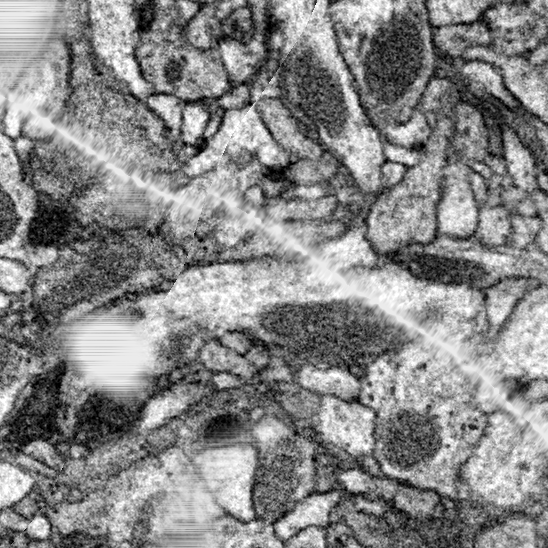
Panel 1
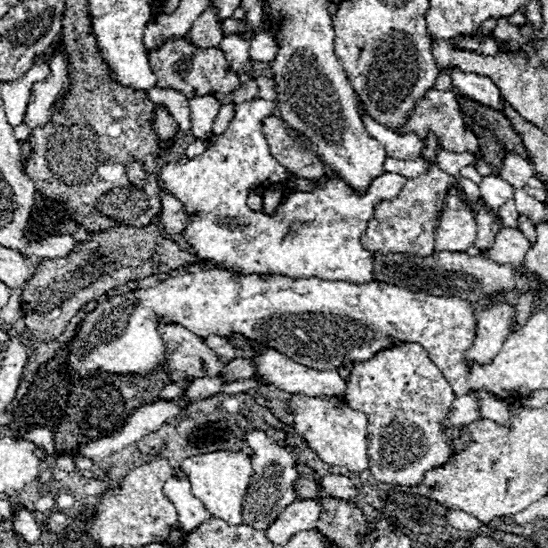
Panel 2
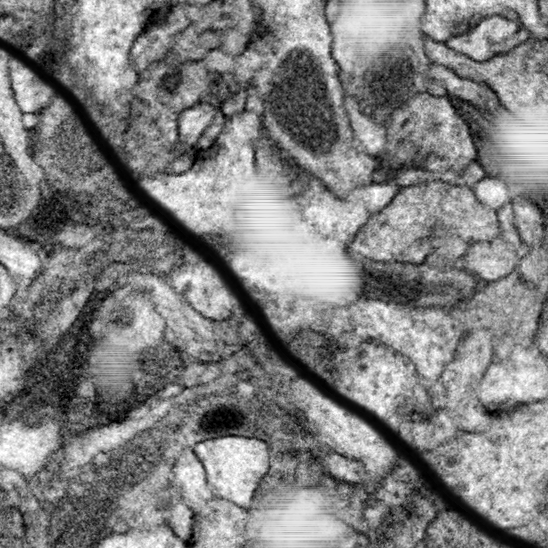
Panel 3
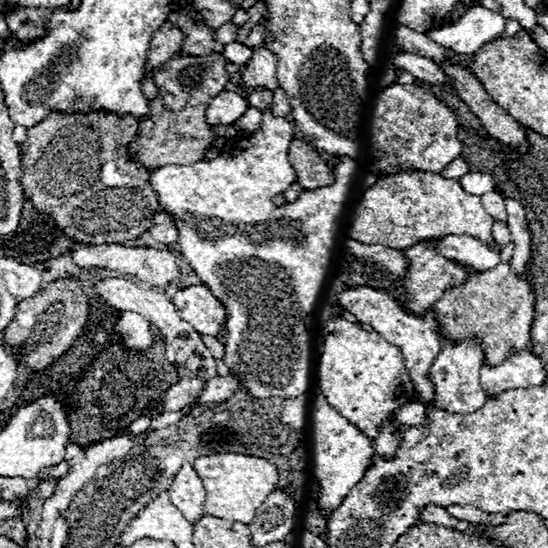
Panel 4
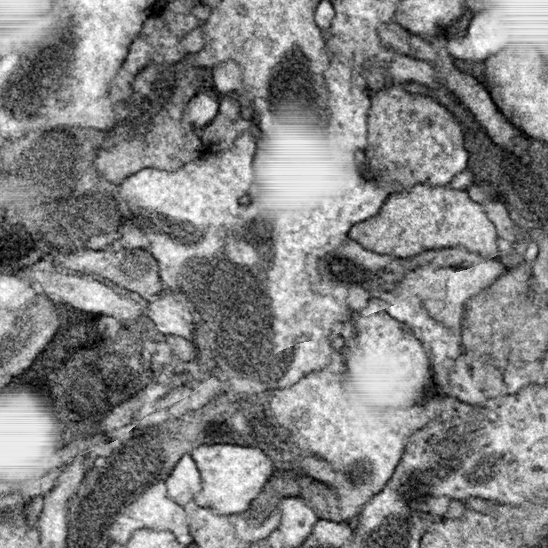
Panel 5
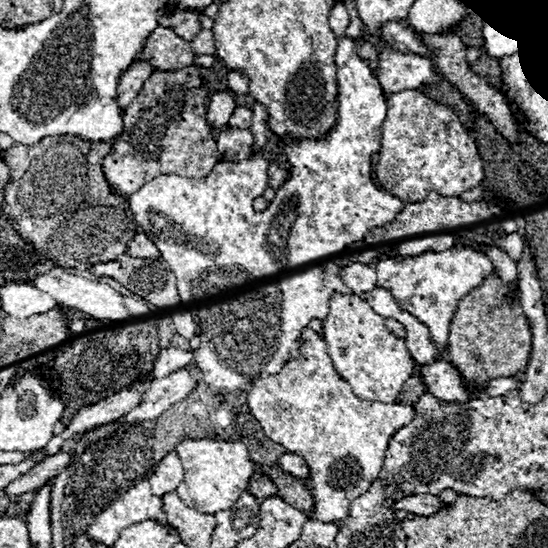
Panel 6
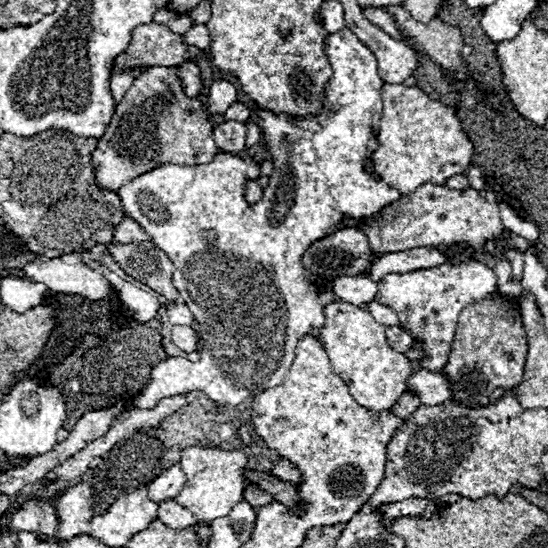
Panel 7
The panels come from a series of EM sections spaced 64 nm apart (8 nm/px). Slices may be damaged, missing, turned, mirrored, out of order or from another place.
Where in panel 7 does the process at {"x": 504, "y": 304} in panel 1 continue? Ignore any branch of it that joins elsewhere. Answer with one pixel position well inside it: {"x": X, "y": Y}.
{"x": 434, "y": 389}

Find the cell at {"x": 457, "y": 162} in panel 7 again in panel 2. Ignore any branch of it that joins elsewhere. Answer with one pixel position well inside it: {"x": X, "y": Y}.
{"x": 438, "y": 113}

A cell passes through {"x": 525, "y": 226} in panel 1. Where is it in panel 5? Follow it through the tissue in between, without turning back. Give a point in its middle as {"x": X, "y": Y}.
{"x": 439, "y": 257}

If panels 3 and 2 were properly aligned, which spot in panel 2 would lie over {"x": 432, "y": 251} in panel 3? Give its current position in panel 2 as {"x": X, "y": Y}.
{"x": 440, "y": 243}

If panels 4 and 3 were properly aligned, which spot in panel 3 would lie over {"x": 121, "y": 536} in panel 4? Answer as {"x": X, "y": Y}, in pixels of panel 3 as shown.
{"x": 119, "y": 522}

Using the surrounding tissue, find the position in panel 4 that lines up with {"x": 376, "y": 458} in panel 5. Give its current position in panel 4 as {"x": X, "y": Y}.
{"x": 344, "y": 461}

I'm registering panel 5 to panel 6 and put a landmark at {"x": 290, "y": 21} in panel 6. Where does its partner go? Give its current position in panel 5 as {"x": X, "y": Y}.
{"x": 275, "y": 19}

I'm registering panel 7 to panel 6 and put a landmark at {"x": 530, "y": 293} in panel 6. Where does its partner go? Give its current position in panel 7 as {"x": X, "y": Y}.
{"x": 532, "y": 298}

